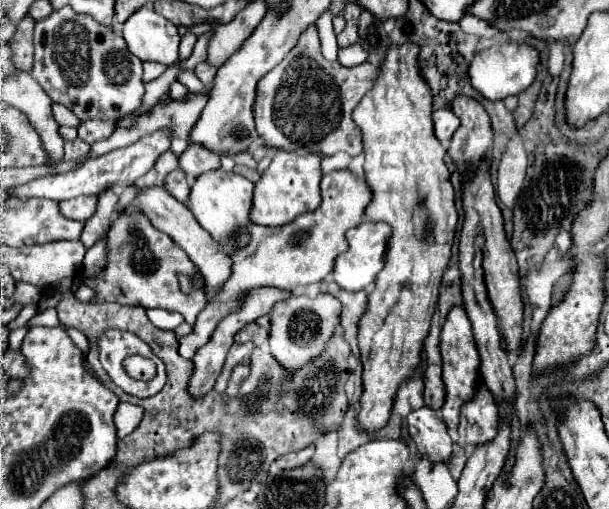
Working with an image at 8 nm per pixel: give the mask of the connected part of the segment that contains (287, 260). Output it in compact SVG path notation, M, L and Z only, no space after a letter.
M334 171L322 177L322 205L314 213L304 213L284 227L242 227L240 233L248 235L250 243L246 247L236 247L232 243L224 245L224 251L232 255L232 279L224 283L224 291L220 291L220 295L208 295L208 291L204 291L208 303L198 315L194 331L180 339L180 355L192 359L194 353L210 339L216 323L220 323L228 311L236 311L236 307L240 307L240 295L244 295L244 291L276 287L280 291L300 293L304 287L322 281L332 271L334 259L348 249L348 243L344 241L346 229L362 223L364 209L370 201L372 191L364 179L356 179L350 171Z

